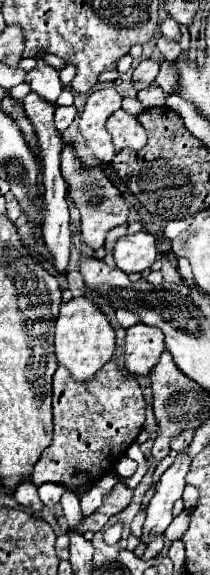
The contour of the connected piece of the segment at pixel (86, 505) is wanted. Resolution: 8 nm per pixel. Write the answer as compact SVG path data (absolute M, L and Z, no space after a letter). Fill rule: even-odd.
M105 475L101 480L98 480L93 484L90 489L81 496L81 512L85 514L85 518L89 514L93 514L101 502L103 502L103 496L109 494L109 490L112 490L113 487L118 482L118 476Z

